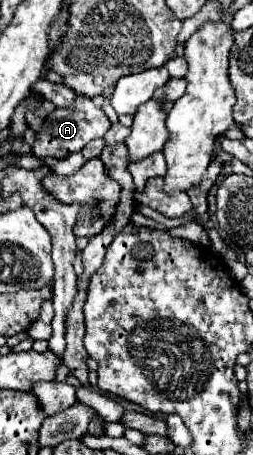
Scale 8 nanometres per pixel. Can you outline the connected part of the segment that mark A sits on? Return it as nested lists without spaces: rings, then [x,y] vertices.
[[[77,97],[71,109],[55,109],[43,123],[43,129],[37,133],[37,139],[33,143],[35,157],[55,157],[65,159],[75,151],[81,151],[89,141],[103,137],[111,127],[111,121],[103,113],[101,107],[93,105],[89,97]]]

